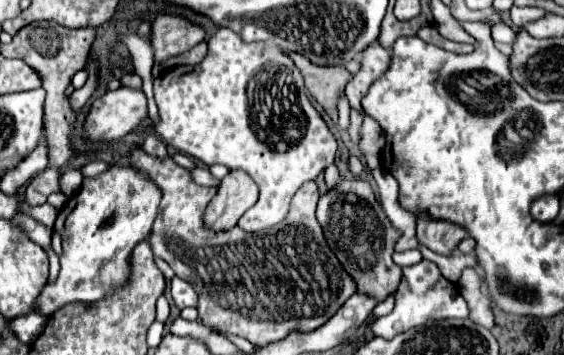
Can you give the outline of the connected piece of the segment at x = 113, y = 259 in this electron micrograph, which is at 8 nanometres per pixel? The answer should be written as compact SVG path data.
M111 166L99 176L83 178L81 190L65 208L59 276L41 290L33 312L49 316L69 302L95 302L107 292L125 286L129 278L129 254L137 242L149 236L159 210L159 198L161 190L157 190L157 184L139 176L129 166Z

